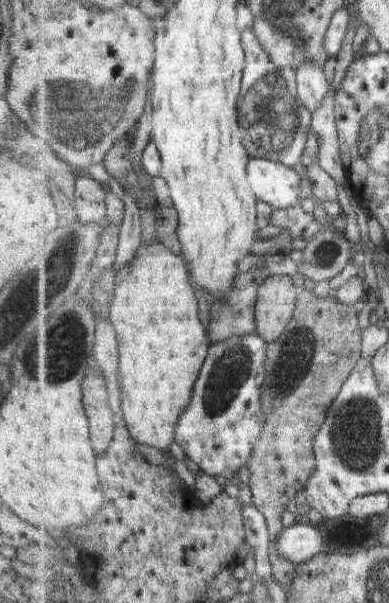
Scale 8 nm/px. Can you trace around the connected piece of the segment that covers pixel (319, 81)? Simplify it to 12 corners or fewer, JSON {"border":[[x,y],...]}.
{"border":[[321,64],[298,69],[299,97],[311,111],[321,108],[334,86]]}

